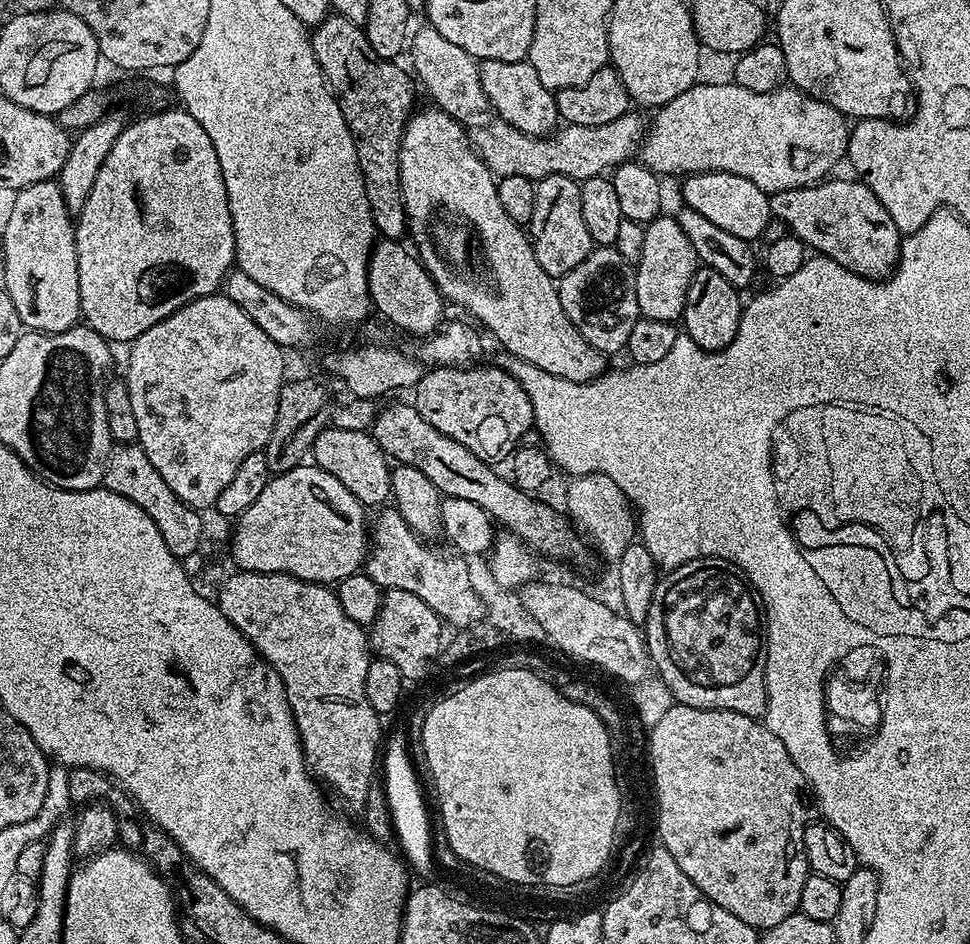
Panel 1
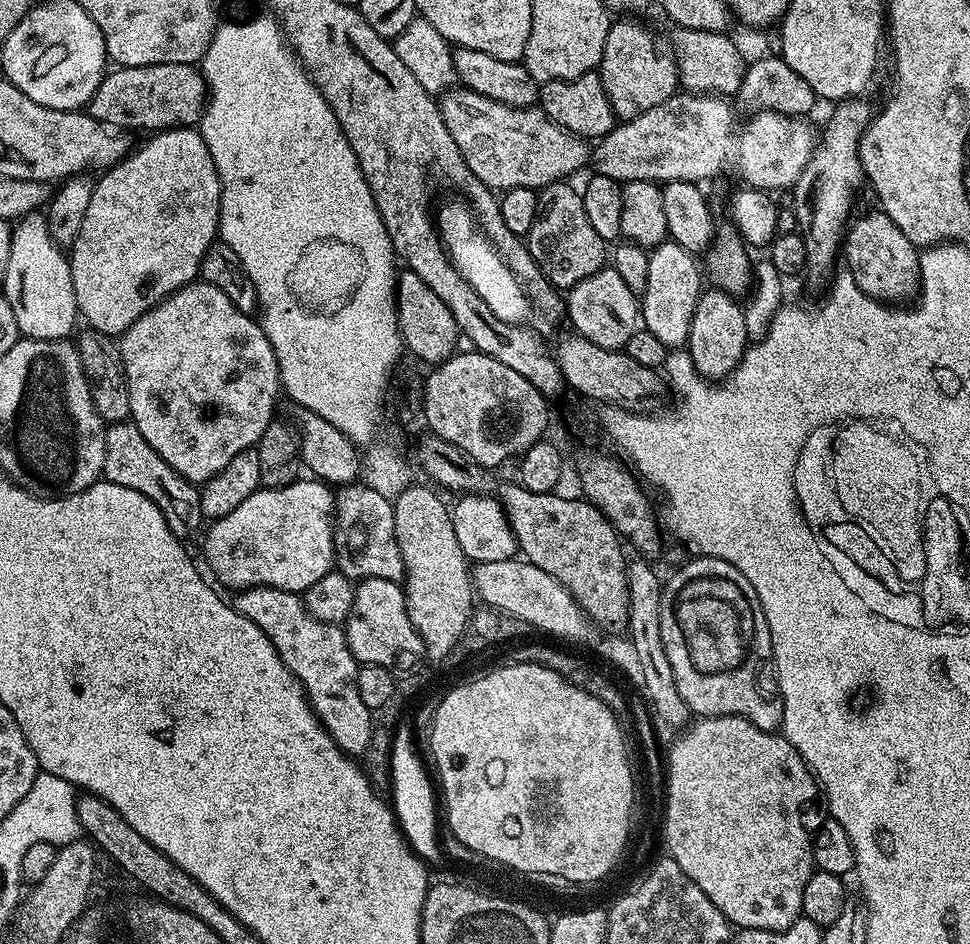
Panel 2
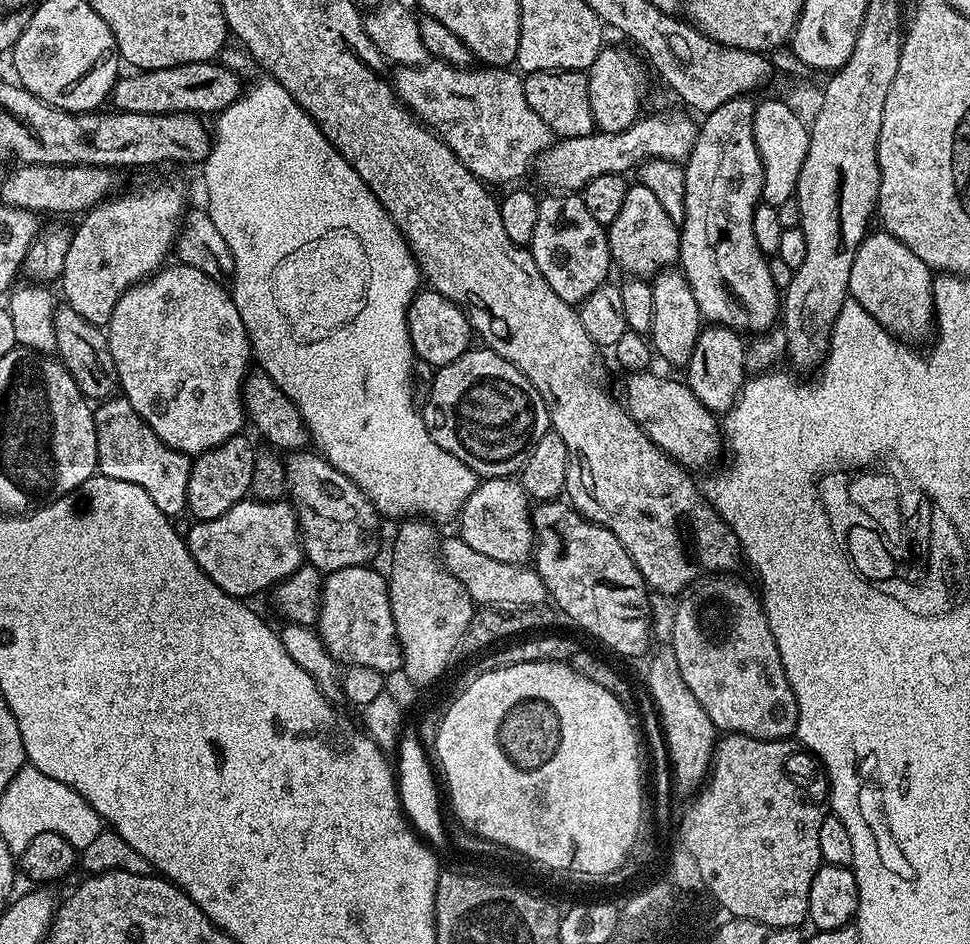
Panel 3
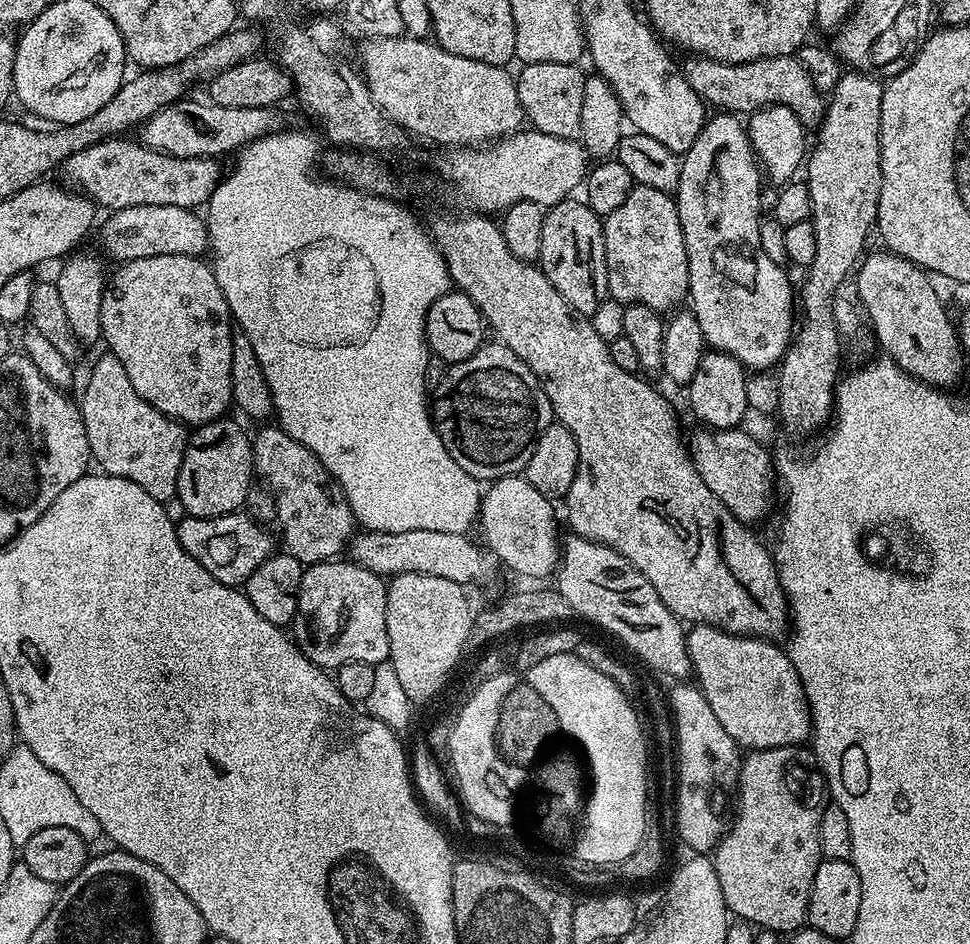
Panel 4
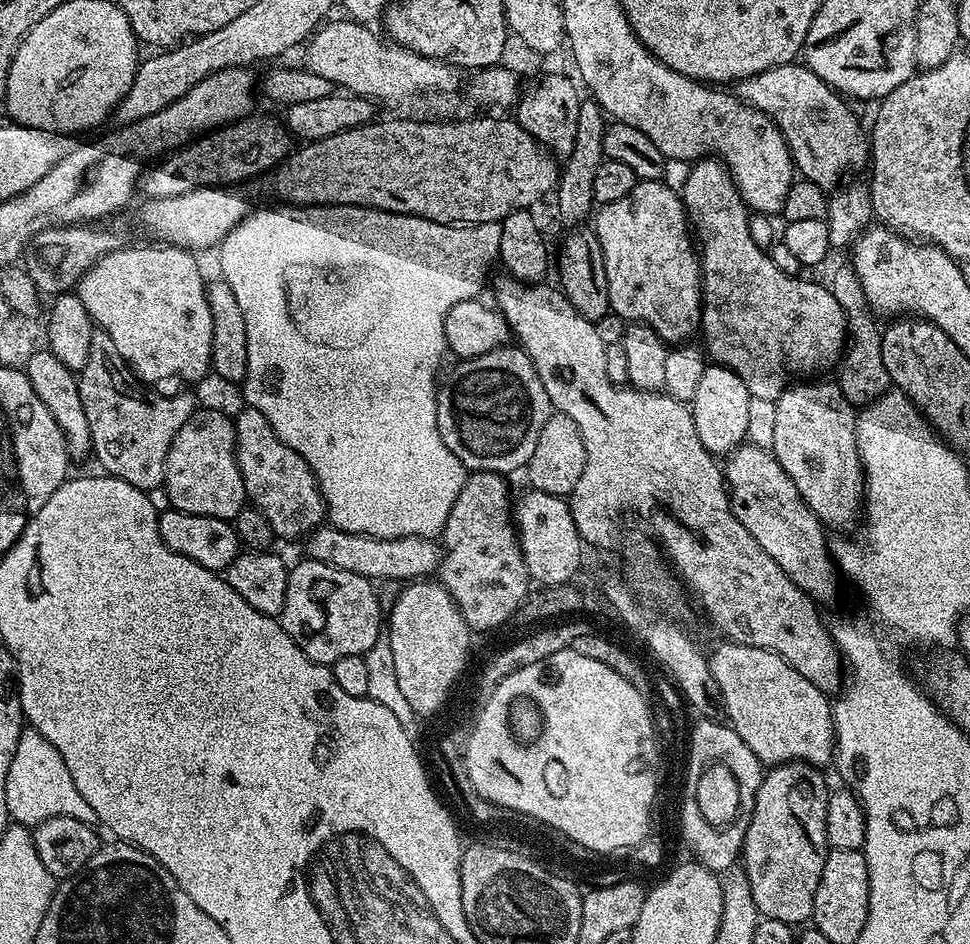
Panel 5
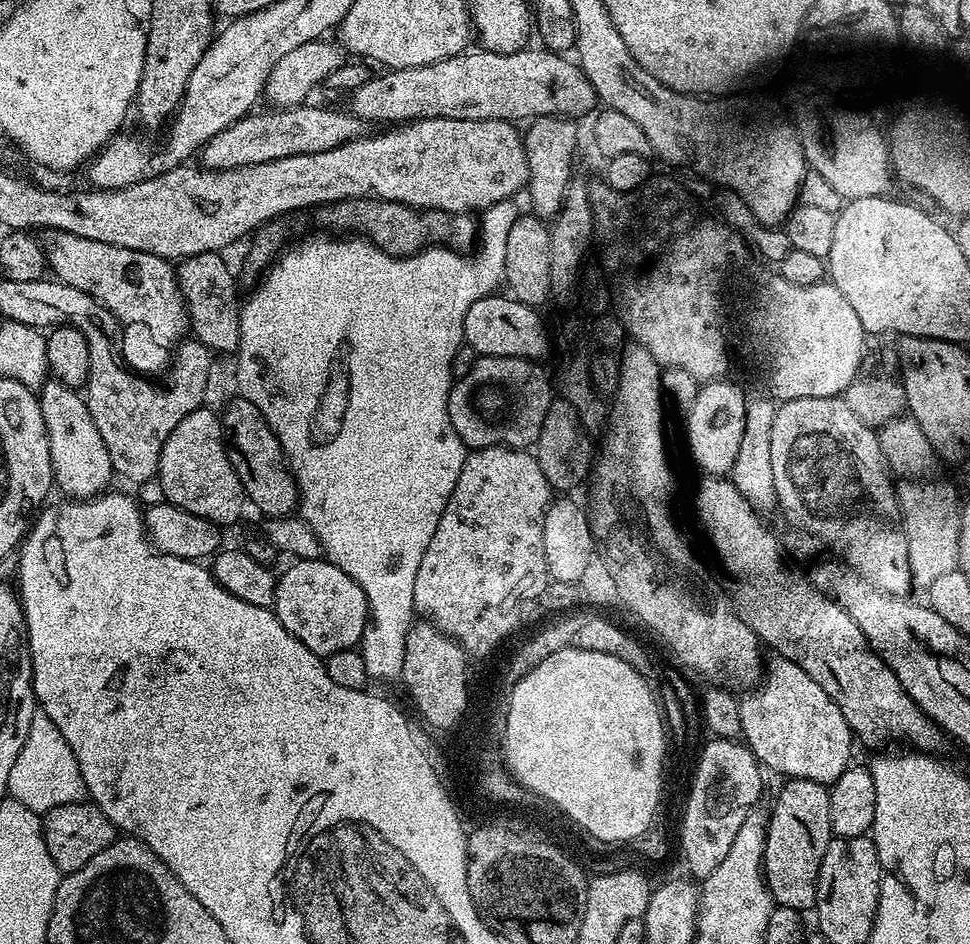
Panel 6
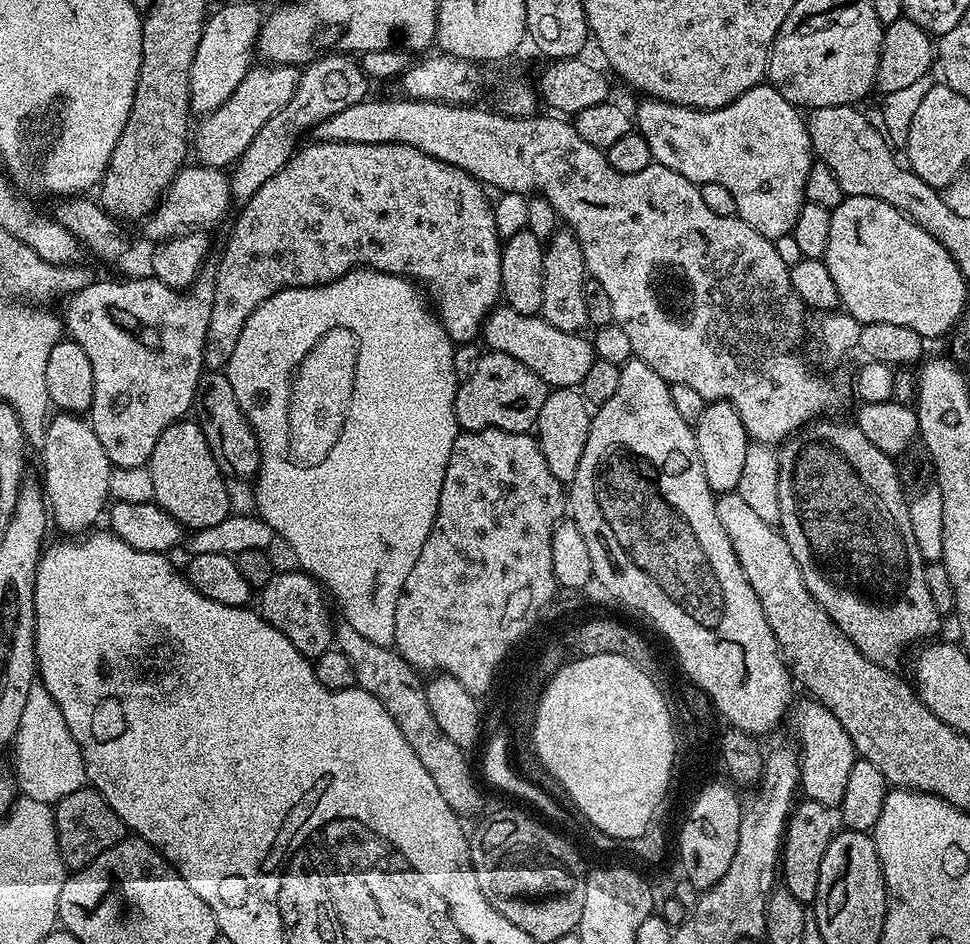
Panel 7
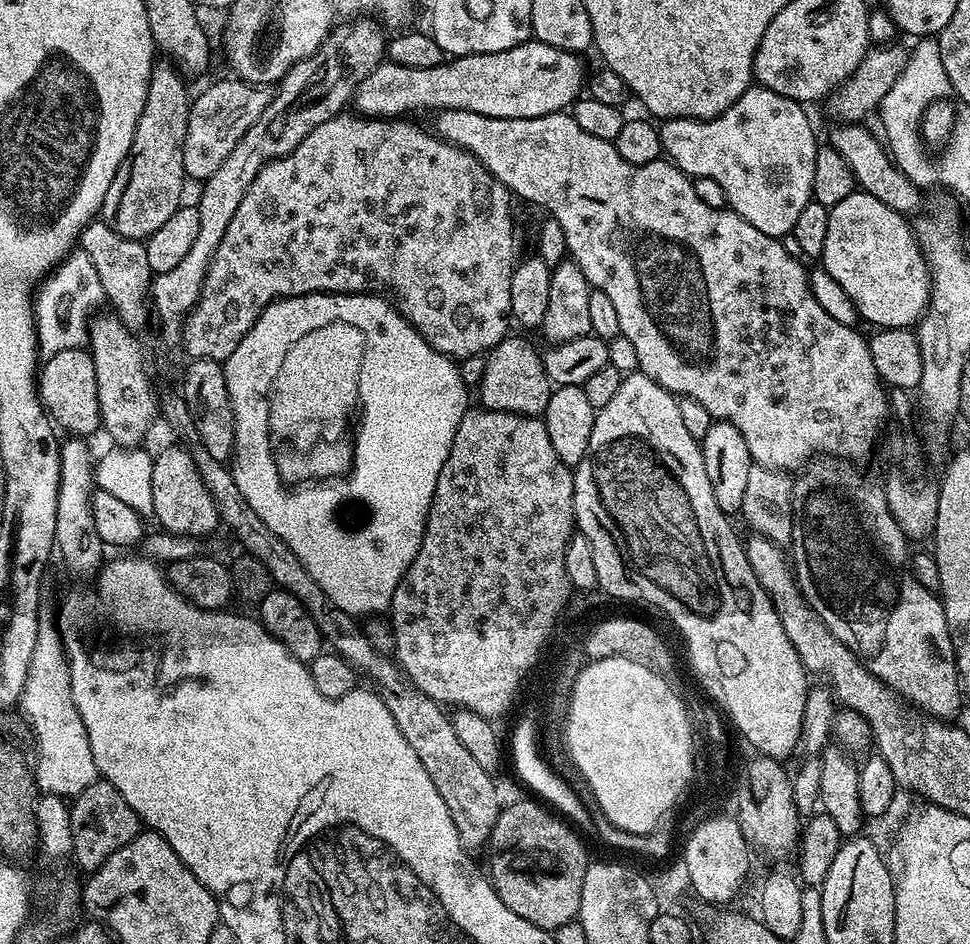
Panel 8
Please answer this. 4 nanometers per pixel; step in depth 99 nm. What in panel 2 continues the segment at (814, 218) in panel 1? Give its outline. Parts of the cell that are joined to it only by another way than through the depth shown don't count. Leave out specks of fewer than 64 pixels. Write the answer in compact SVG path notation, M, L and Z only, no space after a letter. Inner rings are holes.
M883 210L875 211L868 212L865 216L858 217L859 215L857 215L849 223L842 245L843 263L844 260L848 263L845 264L847 271L851 272L854 282L858 282L860 289L870 298L885 302L911 301L917 295L920 284L920 252L917 245L912 244L910 238L906 238L906 234L902 234L902 230L898 230L898 226L894 226L894 222L890 222L890 218Z

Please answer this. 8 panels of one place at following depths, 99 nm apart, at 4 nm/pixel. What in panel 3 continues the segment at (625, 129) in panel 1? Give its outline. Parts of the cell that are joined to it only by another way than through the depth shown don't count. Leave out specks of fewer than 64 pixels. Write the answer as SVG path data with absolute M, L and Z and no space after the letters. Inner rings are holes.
M434 59L415 68L397 67L396 97L454 150L466 170L489 186L508 184L530 172L538 157L552 147L554 137L550 126L530 110L524 81L515 71L504 66L478 68L455 68Z

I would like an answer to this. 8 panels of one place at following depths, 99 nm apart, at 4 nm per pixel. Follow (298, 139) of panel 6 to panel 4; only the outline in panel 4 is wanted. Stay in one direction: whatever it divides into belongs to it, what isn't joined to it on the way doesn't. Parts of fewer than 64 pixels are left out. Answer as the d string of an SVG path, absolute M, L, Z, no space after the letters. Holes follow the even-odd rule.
M132 138L103 140L86 150L78 150L78 154L70 154L62 165L63 183L104 210L130 206L182 206L196 210L207 205L222 179L219 159L203 156L183 160L128 139Z

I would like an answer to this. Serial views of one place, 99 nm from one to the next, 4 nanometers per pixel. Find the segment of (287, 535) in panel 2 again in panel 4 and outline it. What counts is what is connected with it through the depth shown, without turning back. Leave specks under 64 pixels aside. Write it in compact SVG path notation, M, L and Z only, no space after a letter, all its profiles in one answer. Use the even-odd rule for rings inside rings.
M231 512L225 516L198 518L187 515L176 525L178 542L182 542L182 550L190 554L190 558L198 561L218 582L233 586L242 586L273 555L272 536L267 527L261 526L246 514Z

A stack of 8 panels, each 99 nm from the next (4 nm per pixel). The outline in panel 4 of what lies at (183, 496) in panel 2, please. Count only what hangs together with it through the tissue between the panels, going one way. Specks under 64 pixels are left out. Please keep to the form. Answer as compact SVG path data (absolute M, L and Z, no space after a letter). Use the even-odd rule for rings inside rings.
M103 354L96 360L84 393L78 396L82 422L86 426L91 459L105 476L117 476L142 486L150 498L161 502L175 497L178 486L178 470L182 466L186 447L186 428L178 420L154 410L130 386L122 362L111 354Z

